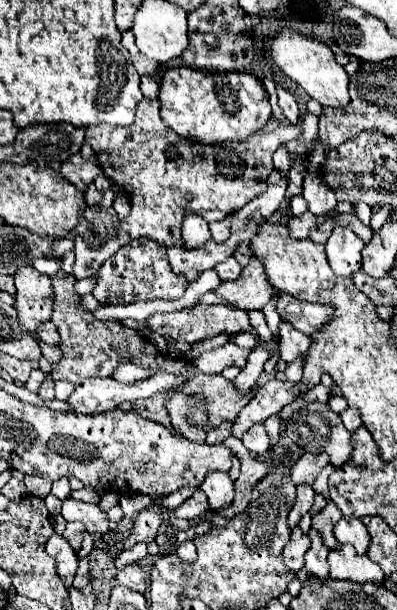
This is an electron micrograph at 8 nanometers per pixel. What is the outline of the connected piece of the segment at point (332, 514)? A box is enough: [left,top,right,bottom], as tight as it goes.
[312,503,342,549]

